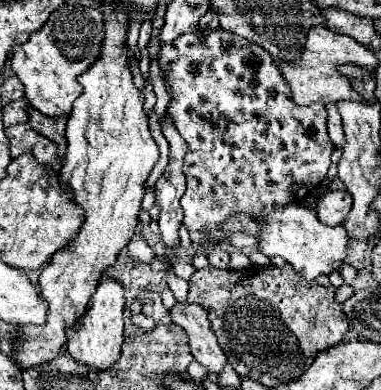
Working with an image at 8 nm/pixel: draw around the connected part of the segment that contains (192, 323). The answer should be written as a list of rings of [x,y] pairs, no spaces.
[[[177,303],[171,309],[173,323],[181,325],[189,335],[189,349],[195,361],[207,367],[211,373],[221,373],[227,365],[225,353],[217,343],[215,333],[207,321],[207,309],[195,303]]]

